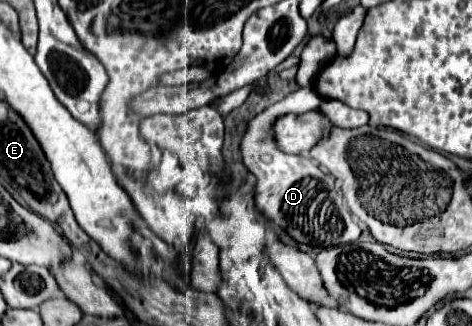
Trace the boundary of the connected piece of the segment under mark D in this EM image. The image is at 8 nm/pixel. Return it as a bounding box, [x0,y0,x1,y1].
[240,87,360,247]

